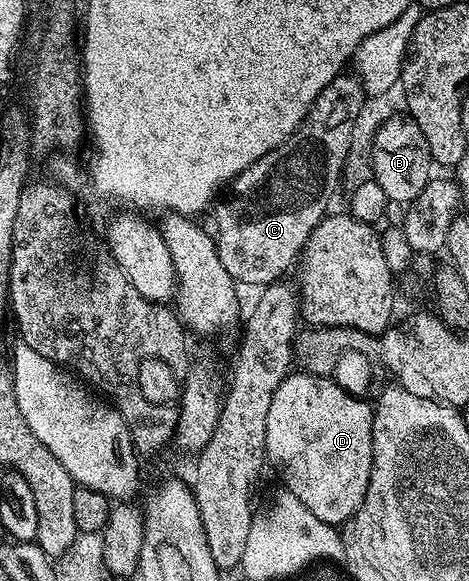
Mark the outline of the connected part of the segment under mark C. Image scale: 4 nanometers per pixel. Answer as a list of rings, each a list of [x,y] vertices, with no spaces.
[[[340,74],[317,96],[307,119],[281,145],[235,177],[229,187],[231,195],[214,207],[213,234],[217,256],[236,283],[270,286],[300,261],[313,228],[327,217],[326,205],[340,189],[353,120],[364,101],[358,77]]]

